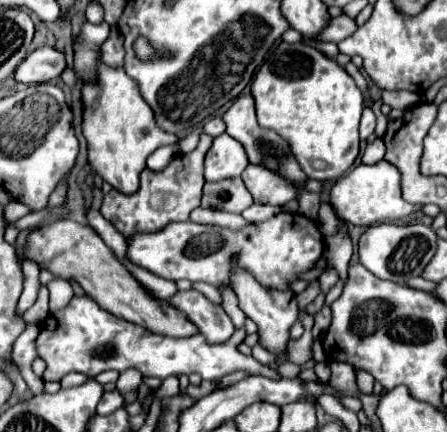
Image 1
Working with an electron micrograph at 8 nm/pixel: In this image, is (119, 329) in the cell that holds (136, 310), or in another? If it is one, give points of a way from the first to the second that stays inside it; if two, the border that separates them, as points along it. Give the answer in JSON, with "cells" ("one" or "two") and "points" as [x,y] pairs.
{"cells":"two","points":[[84,293],[93,298],[101,308],[110,312],[113,316],[117,316],[117,318],[138,324],[155,334],[173,338],[184,338]]}

